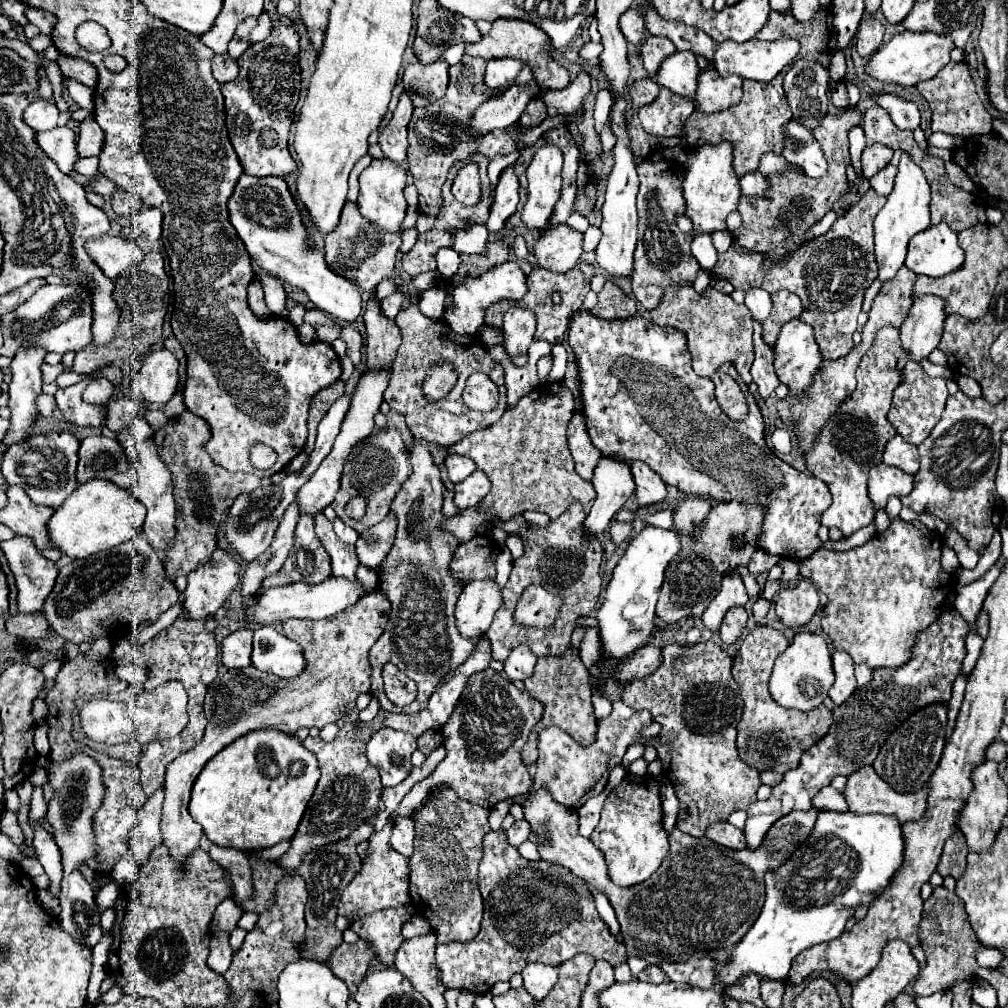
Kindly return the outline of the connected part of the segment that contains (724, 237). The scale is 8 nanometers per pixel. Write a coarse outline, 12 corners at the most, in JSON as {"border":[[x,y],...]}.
{"border":[[727,229],[713,233],[713,245],[725,253],[733,243]]}

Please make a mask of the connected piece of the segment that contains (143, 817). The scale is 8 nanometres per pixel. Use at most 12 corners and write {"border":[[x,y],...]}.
{"border":[[163,789],[137,811],[128,847],[137,865],[161,845]]}

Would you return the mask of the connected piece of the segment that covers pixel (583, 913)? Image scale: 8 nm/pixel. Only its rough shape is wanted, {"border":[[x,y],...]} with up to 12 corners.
{"border":[[483,837],[479,935],[437,945],[445,987],[527,963],[625,959],[583,881]]}

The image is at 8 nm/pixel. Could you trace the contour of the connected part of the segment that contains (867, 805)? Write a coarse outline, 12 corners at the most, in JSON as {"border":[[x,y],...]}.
{"border":[[861,767],[843,789],[851,813],[921,819],[927,787],[897,793]]}

